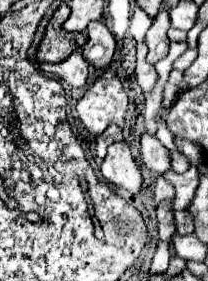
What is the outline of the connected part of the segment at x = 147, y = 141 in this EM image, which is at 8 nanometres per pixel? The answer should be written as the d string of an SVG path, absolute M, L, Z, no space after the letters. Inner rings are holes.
M142 135L140 139L140 157L142 157L142 165L148 167L150 171L162 175L170 169L170 159L168 159L168 149L150 135Z

